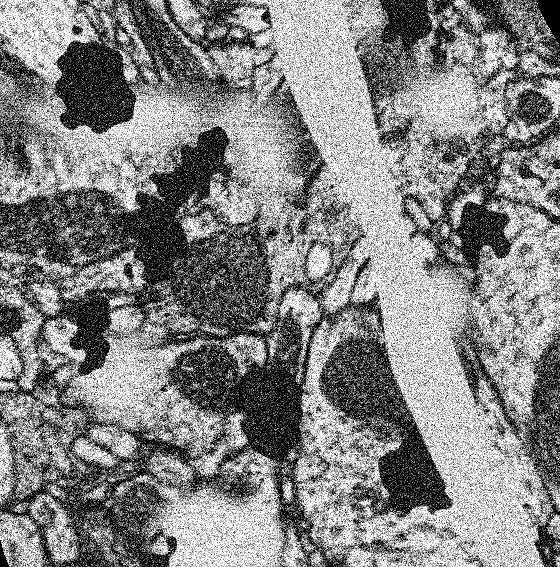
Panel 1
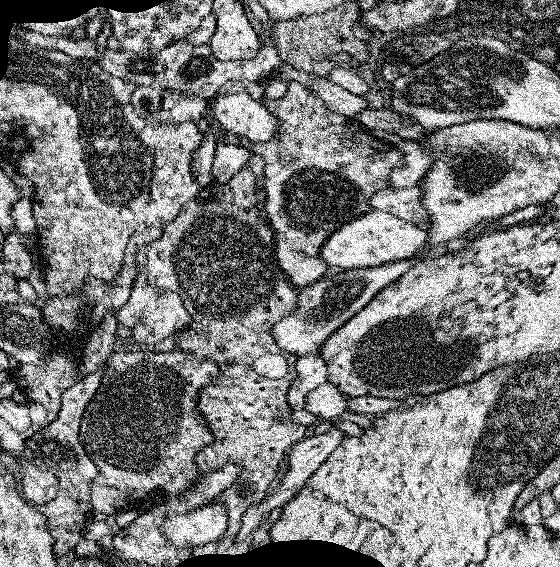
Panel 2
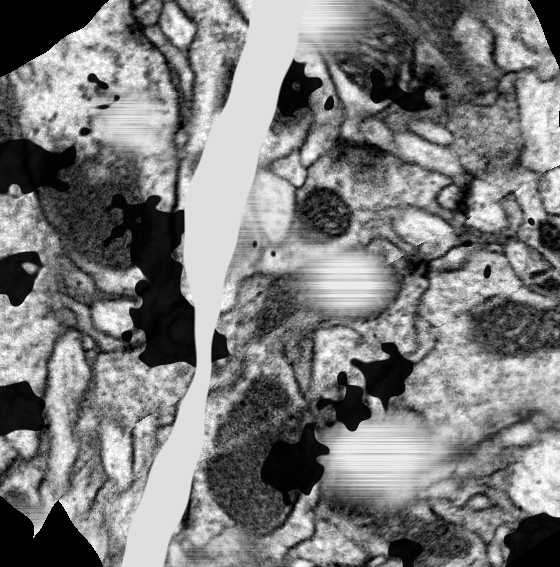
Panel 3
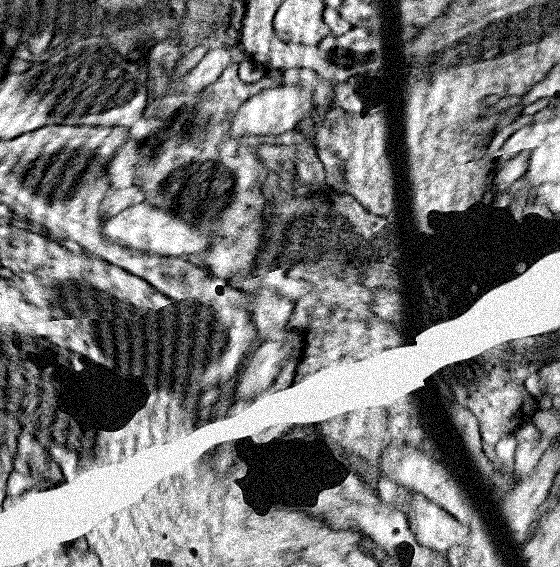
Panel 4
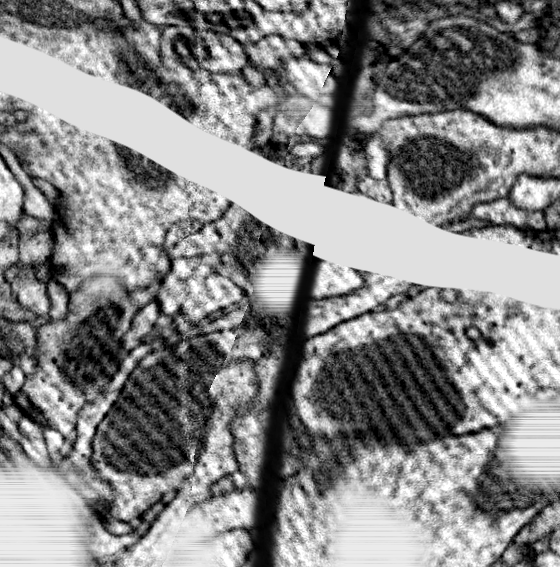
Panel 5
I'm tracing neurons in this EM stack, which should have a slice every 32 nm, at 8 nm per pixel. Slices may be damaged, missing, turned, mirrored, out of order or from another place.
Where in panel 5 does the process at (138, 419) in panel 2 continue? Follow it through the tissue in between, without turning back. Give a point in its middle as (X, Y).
(182, 400)

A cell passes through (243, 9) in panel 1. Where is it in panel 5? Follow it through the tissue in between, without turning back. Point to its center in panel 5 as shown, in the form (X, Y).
(34, 449)

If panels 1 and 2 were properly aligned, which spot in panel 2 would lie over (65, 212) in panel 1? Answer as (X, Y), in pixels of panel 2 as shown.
(97, 158)

